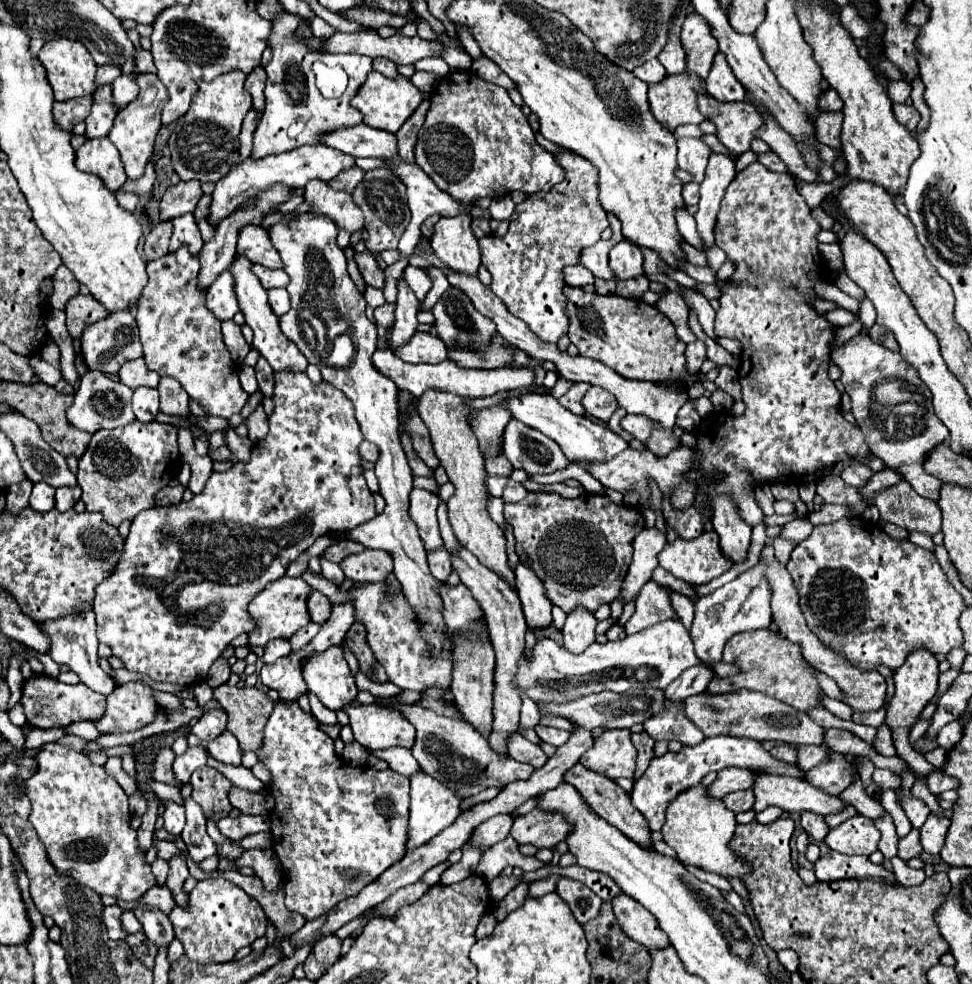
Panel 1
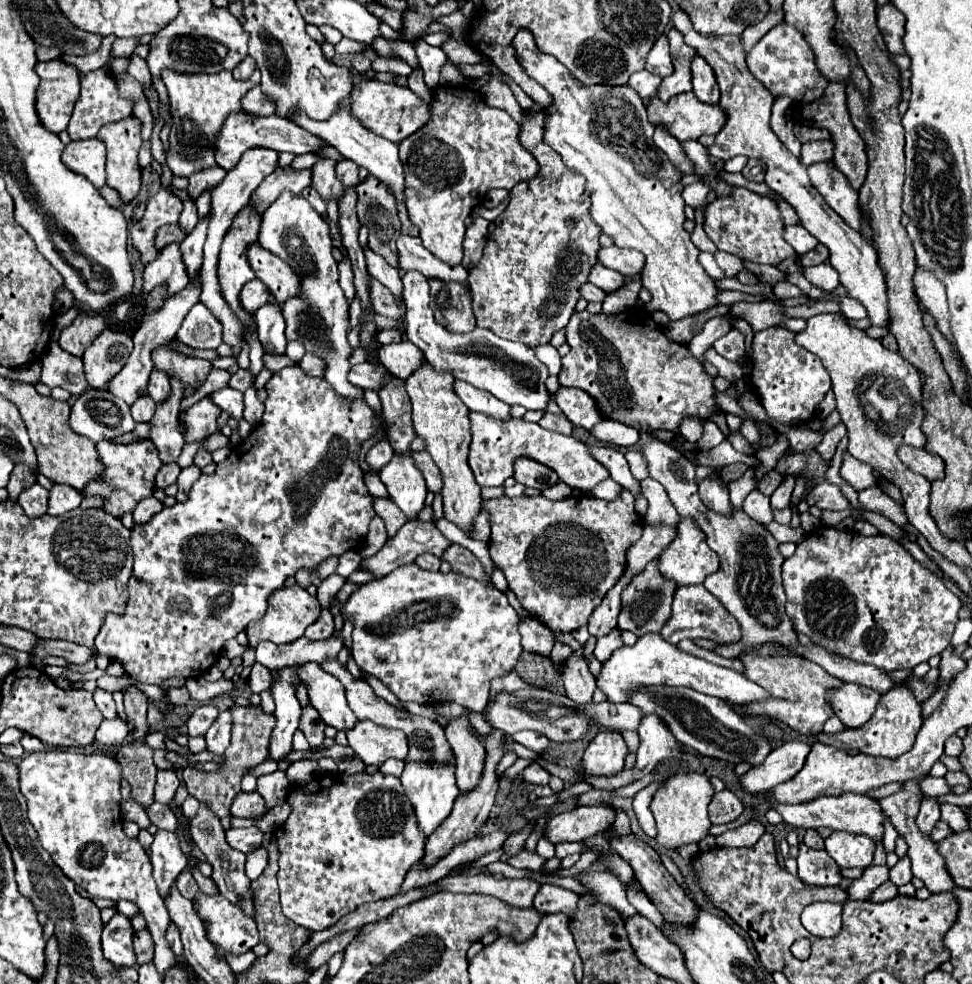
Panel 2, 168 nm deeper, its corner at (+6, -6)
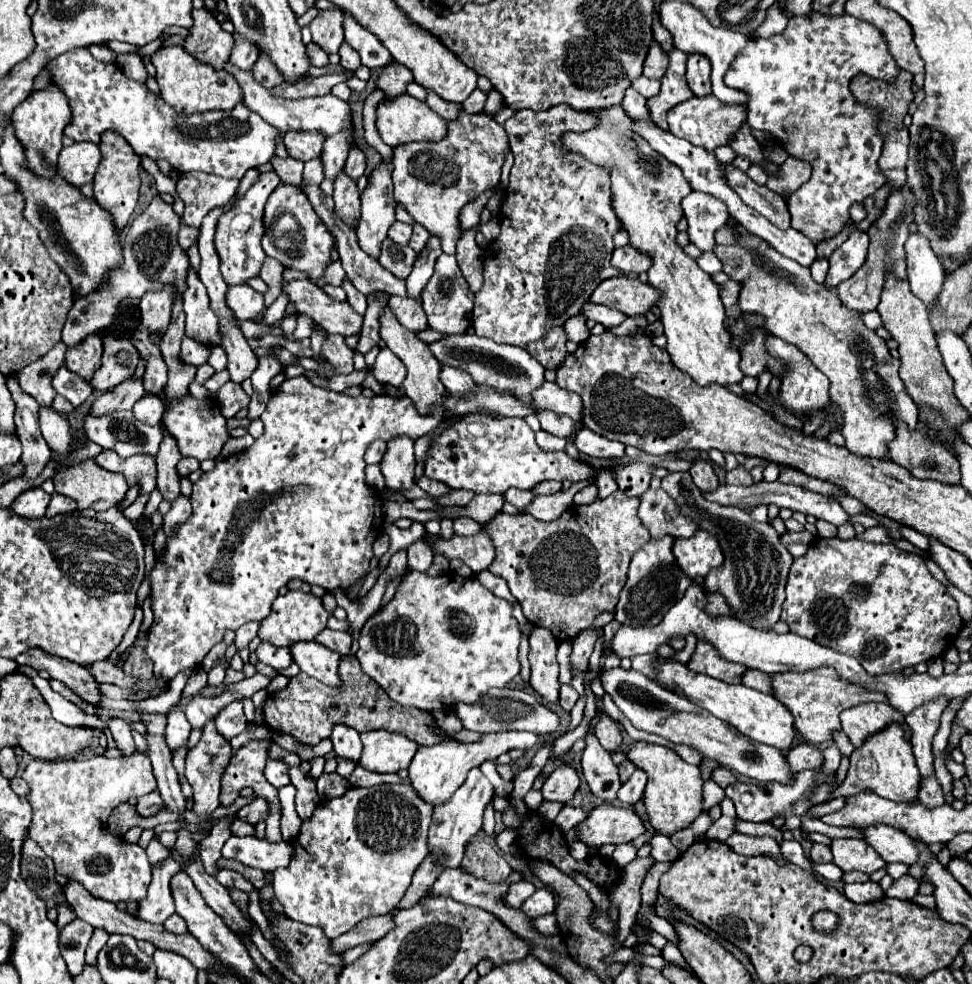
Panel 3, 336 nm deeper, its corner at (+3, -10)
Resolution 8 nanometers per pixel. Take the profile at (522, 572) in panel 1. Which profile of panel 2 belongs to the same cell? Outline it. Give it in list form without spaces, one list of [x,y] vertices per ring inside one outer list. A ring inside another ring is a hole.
[[[530,617],[526,621],[520,621],[520,635],[522,635],[524,651],[536,653],[542,657],[550,657],[550,651],[556,643],[556,637],[546,625],[542,625],[540,621],[534,621]]]

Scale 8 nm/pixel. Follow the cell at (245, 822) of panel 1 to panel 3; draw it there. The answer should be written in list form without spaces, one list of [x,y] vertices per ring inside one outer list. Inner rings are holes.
[[[229,837],[229,841],[223,845],[223,857],[237,859],[243,865],[257,867],[263,871],[275,871],[277,867],[289,865],[293,855],[293,847],[283,843],[267,843],[265,839],[257,837]]]

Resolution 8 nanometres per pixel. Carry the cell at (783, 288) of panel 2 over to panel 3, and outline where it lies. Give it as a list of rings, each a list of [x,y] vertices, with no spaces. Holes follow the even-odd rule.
[[[849,219],[849,225],[845,225],[845,229],[849,229],[847,241],[841,247],[837,247],[835,253],[829,257],[831,269],[825,279],[827,287],[837,287],[841,281],[849,279],[863,265],[867,257],[867,249],[869,249],[867,231],[857,229],[853,219]]]

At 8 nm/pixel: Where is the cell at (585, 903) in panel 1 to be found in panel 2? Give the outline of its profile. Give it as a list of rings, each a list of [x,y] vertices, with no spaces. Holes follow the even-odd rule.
[[[542,885],[534,897],[534,909],[538,909],[540,913],[566,911],[566,915],[572,915],[576,903],[578,903],[578,893],[554,885]]]

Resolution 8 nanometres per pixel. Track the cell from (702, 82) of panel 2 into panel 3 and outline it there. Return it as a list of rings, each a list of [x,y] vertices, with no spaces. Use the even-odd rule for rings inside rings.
[[[689,55],[689,59],[687,59],[687,81],[689,81],[691,91],[697,97],[711,95],[709,59],[705,59],[701,55]]]

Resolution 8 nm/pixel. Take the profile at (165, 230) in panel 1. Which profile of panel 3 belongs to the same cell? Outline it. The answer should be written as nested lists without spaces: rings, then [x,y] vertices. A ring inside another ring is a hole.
[[[183,225],[183,227],[181,227],[181,231],[179,231],[179,237],[177,237],[177,241],[179,241],[181,249],[185,249],[185,251],[187,251],[187,249],[193,245],[193,241],[197,239],[197,235],[199,235],[199,229]]]

